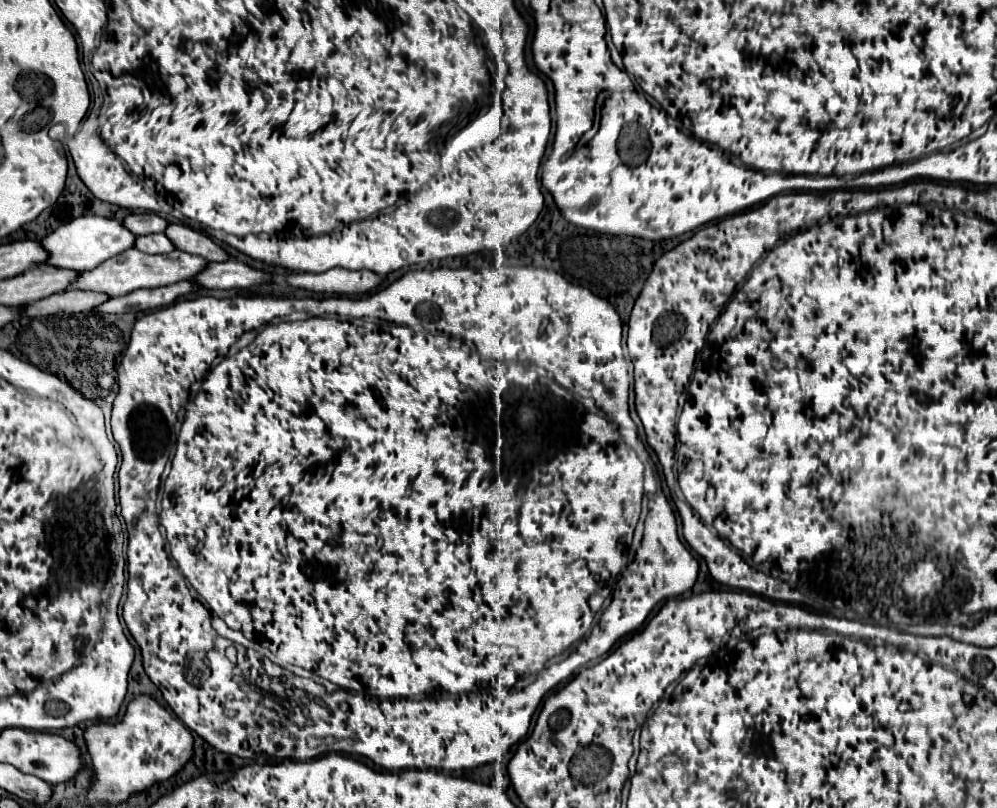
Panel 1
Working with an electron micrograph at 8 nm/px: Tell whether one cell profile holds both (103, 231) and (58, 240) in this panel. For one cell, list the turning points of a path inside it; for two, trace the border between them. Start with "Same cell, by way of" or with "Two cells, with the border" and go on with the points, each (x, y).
Same cell, by way of (81, 240)

